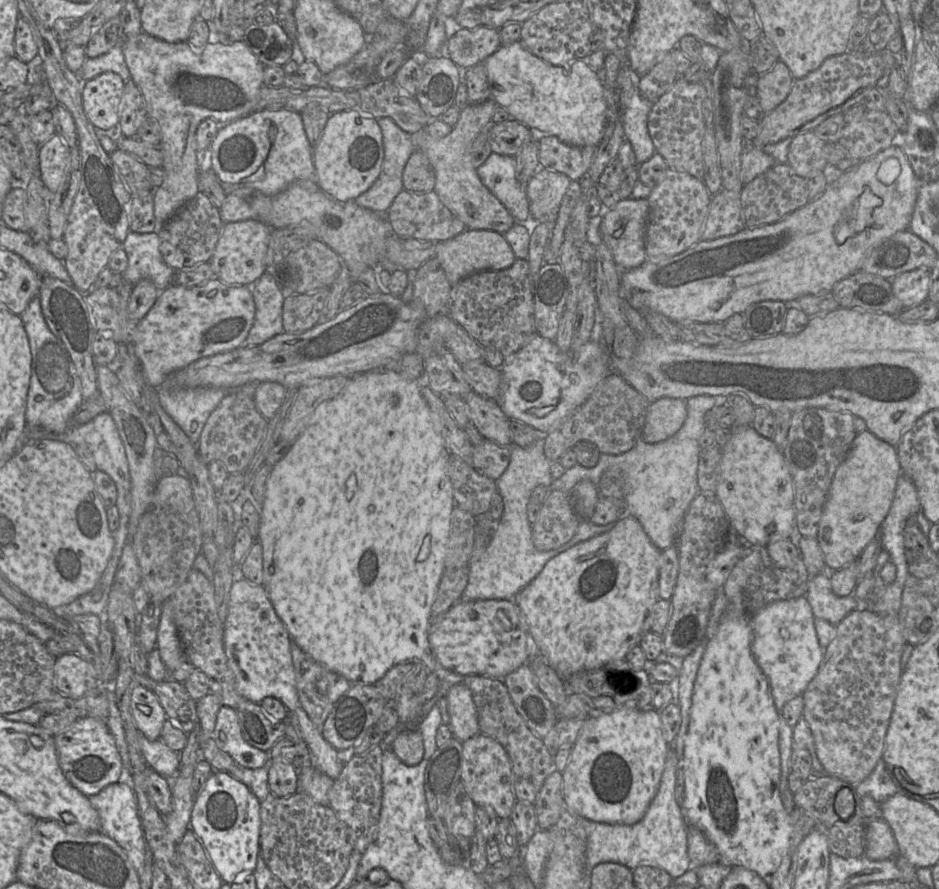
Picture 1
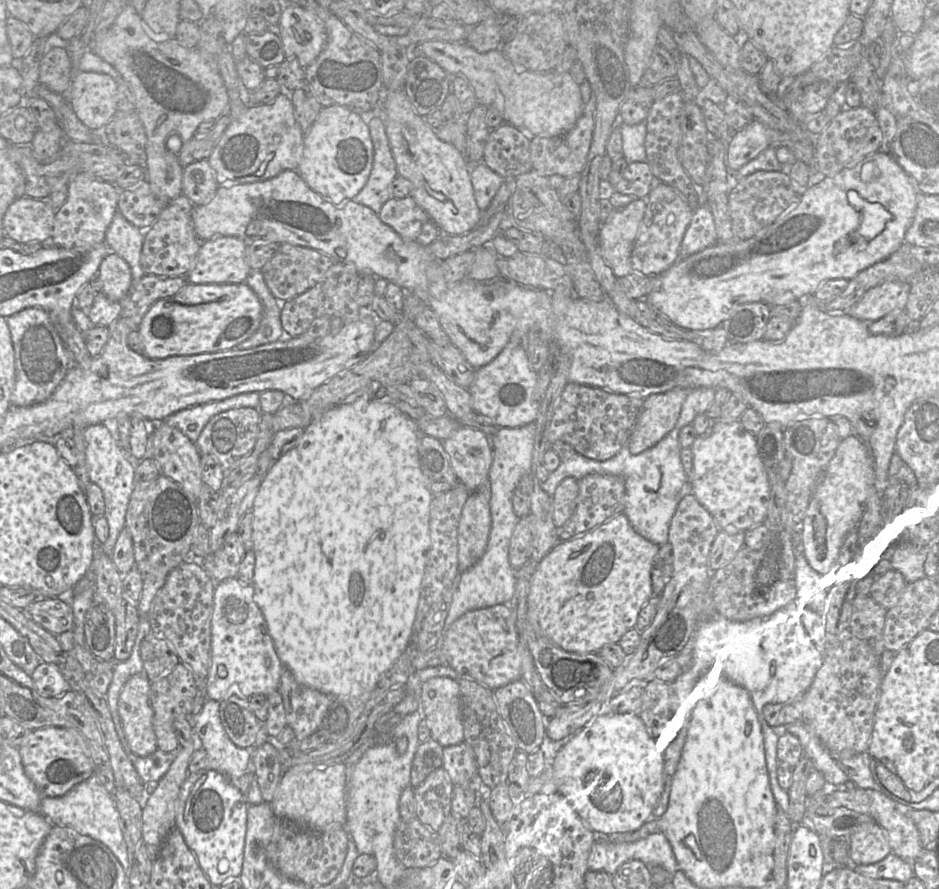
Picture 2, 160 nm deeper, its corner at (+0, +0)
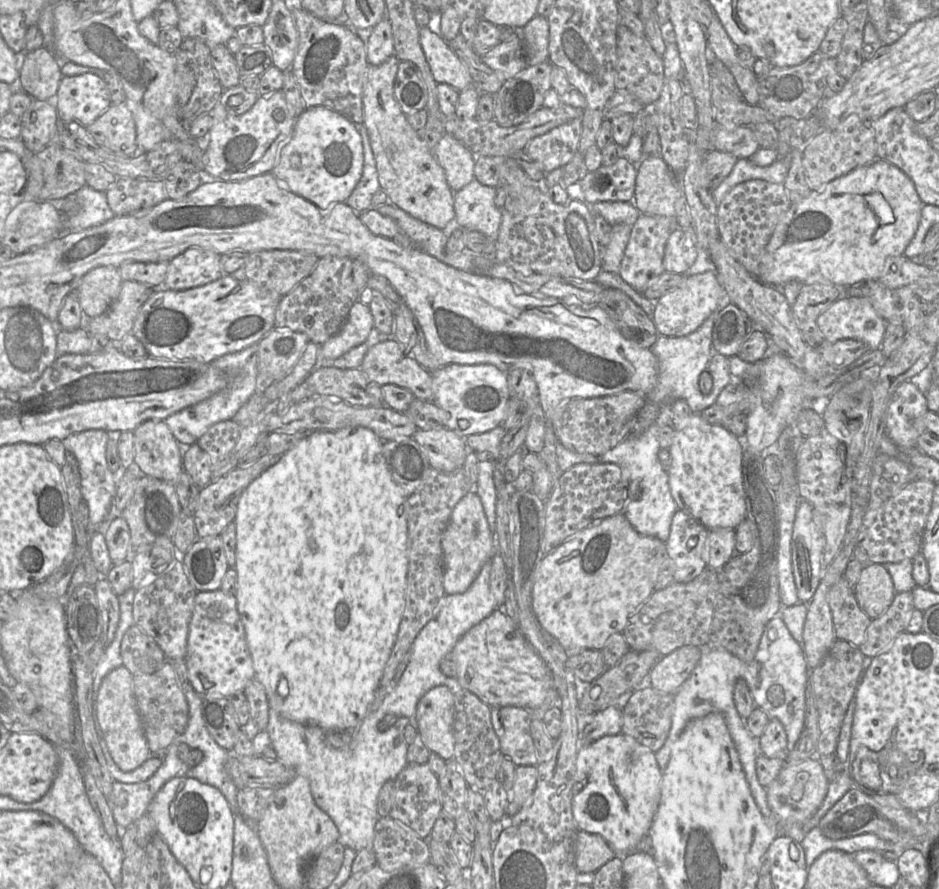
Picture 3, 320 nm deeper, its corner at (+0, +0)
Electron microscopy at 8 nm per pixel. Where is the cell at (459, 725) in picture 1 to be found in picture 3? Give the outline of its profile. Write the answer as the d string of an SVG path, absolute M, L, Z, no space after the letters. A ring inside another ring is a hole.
M436 686L421 697L415 715L421 740L431 753L445 760L454 756L454 698L446 686Z

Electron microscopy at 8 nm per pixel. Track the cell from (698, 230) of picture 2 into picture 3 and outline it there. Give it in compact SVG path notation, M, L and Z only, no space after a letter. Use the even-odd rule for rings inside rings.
M677 227L665 246L663 264L666 272L688 274L696 262L699 249L692 230Z

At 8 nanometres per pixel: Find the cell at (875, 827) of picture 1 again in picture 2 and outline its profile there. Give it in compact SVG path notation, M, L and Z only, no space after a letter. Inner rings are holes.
M875 821L862 824L850 835L849 855L853 864L874 864L890 853L885 833Z

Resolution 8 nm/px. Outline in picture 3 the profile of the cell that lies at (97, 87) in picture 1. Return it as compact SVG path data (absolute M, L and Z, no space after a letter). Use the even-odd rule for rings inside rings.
M91 73L63 76L54 98L58 118L88 126L111 105L104 80Z

